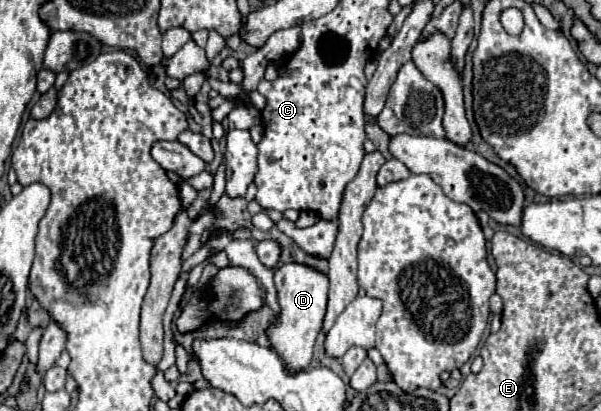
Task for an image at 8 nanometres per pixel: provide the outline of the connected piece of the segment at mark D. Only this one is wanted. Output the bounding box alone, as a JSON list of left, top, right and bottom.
[267,263,329,375]

